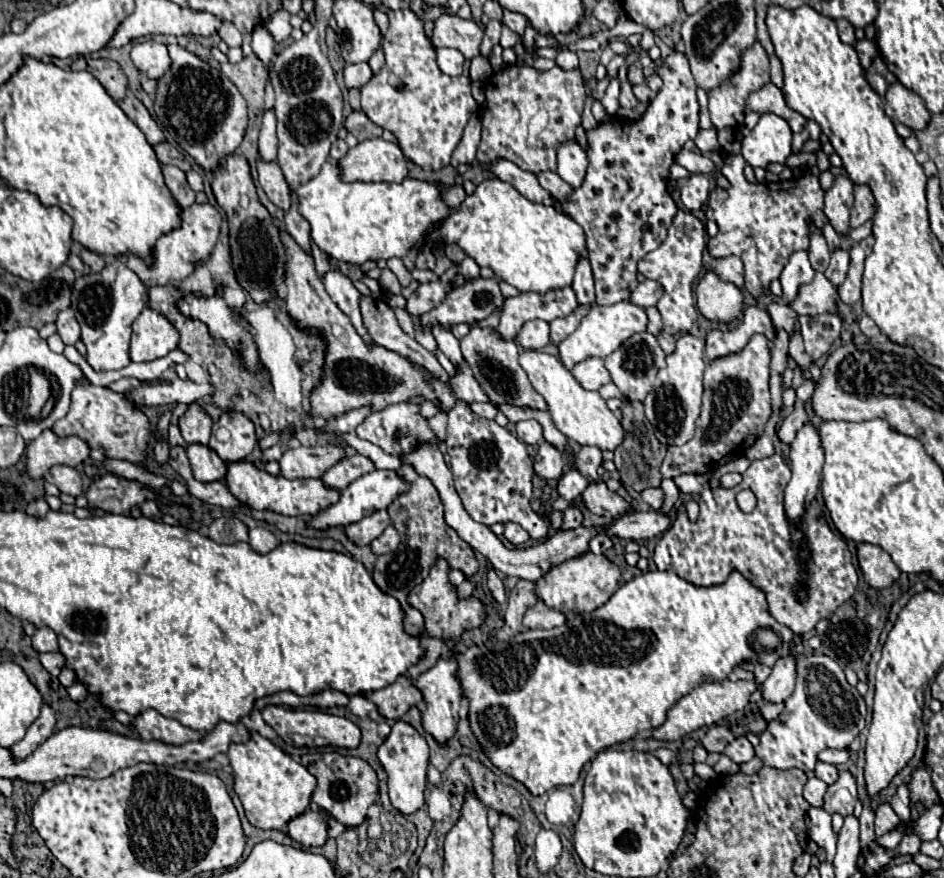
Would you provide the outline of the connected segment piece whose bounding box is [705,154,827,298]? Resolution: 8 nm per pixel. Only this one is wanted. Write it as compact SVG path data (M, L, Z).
M733 154L725 158L723 176L731 182L729 190L715 188L709 196L705 214L709 220L715 220L719 226L717 236L709 238L709 252L713 258L721 256L741 256L745 264L745 288L757 298L763 288L769 288L769 282L773 278L779 278L783 266L787 264L789 256L795 250L807 250L809 248L809 224L815 224L817 228L823 228L827 222L827 216L823 214L823 190L819 186L819 180L815 176L801 176L797 180L787 182L775 182L775 184L749 184L744 176L746 162L741 154Z

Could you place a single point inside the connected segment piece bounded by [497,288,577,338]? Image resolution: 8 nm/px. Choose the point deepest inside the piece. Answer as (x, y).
(558, 303)

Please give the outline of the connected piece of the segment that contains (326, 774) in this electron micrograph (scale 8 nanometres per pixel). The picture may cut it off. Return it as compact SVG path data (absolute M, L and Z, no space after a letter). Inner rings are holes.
M309 752L301 756L301 764L317 778L317 788L311 800L327 810L337 822L345 826L359 826L367 818L367 808L377 800L379 784L375 770L361 758L341 756L337 752Z

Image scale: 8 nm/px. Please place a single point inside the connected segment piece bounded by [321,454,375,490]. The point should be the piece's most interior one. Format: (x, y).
(350, 468)

